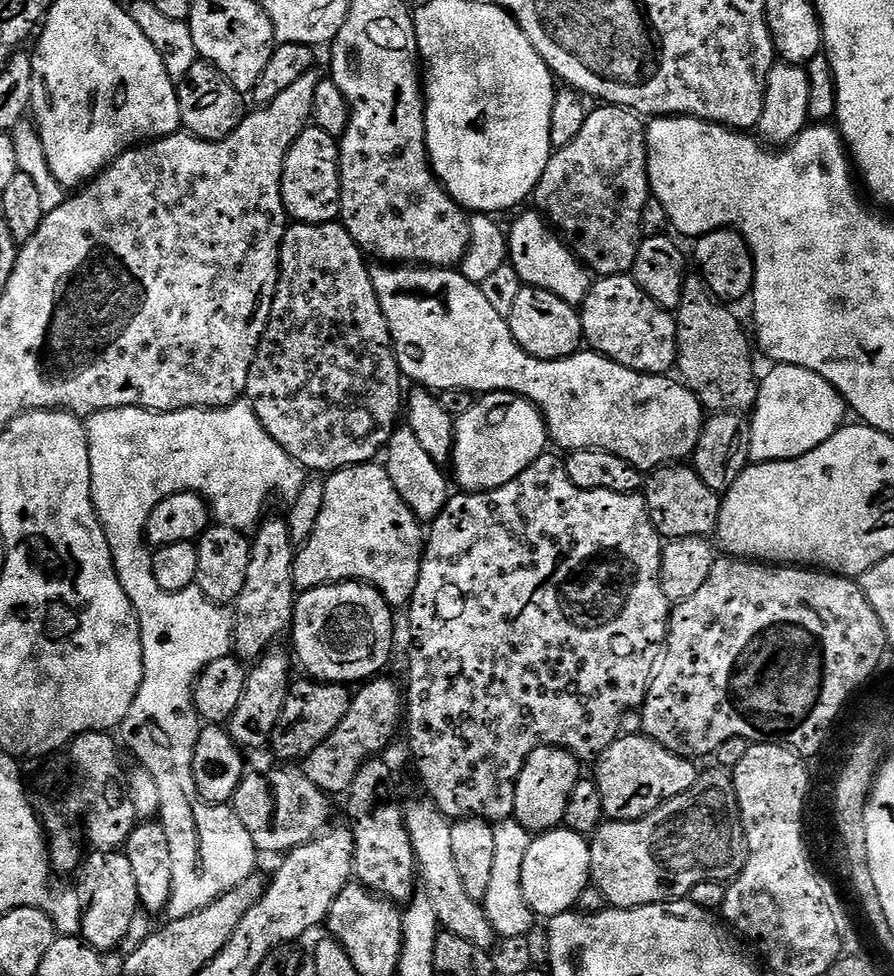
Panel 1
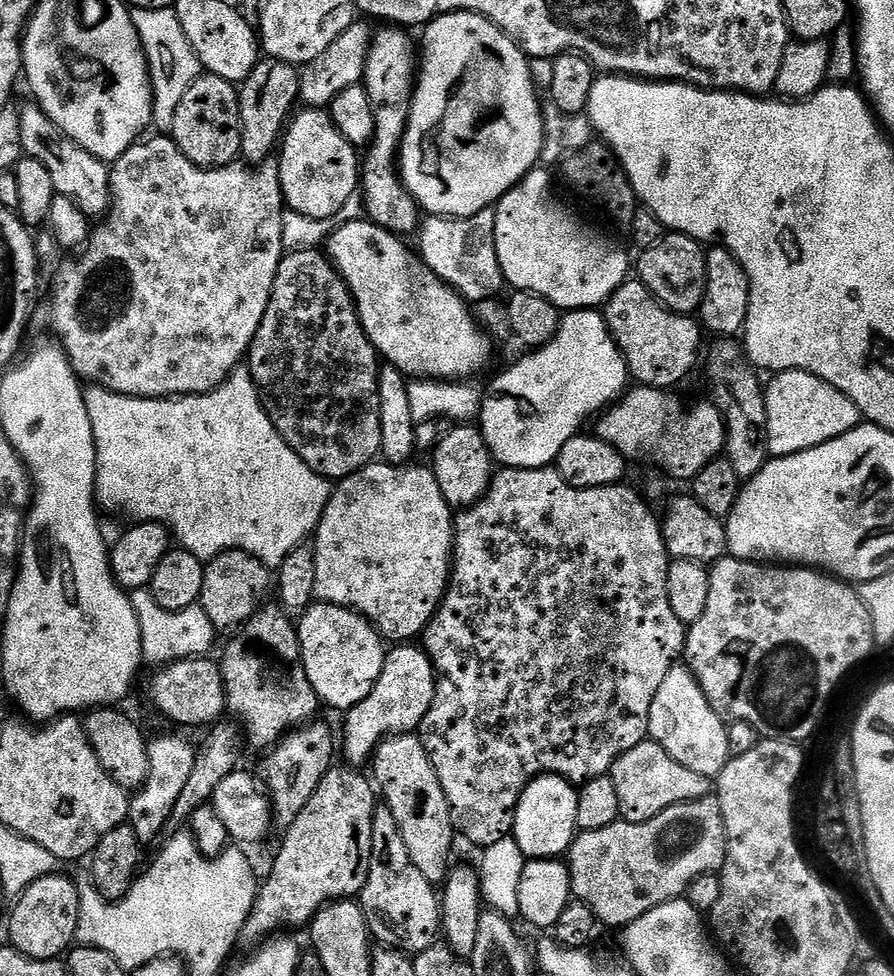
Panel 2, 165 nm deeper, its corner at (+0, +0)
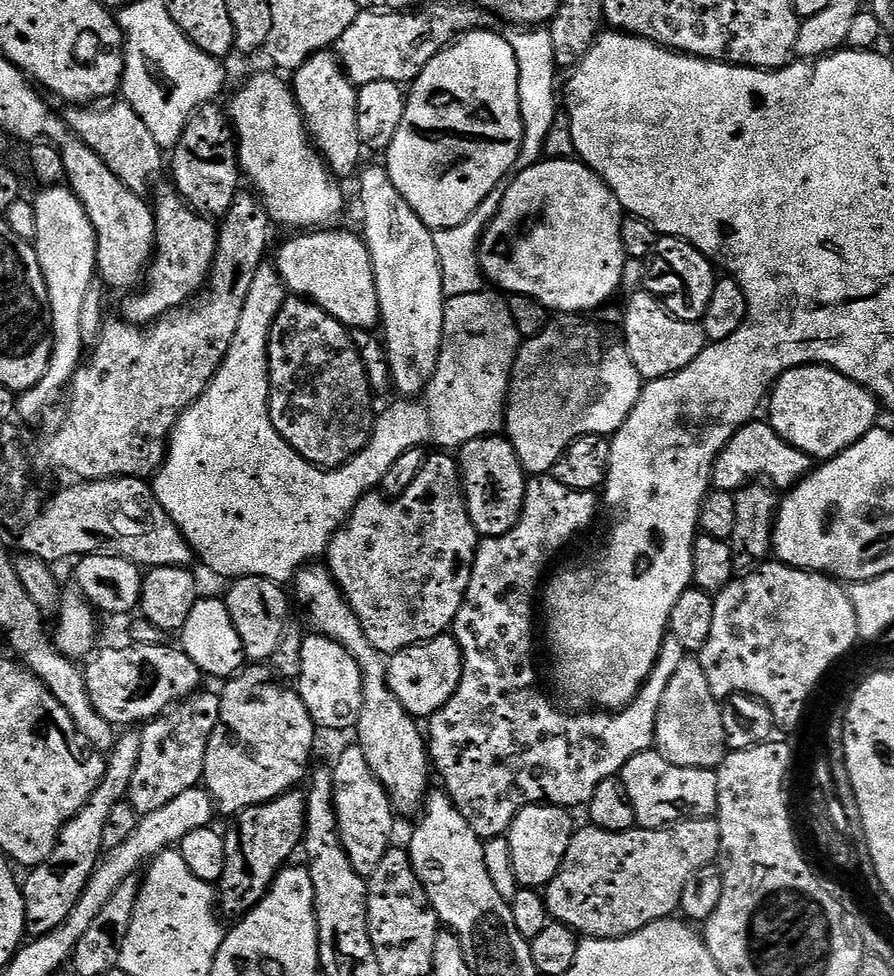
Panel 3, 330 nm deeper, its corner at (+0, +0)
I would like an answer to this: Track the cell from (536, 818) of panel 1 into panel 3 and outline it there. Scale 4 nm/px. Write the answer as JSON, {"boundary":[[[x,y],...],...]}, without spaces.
{"boundary":[[[531,804],[516,815],[506,839],[512,855],[512,873],[520,888],[543,890],[558,874],[558,866],[562,866],[562,858],[572,841],[572,816],[569,809],[553,804]]]}

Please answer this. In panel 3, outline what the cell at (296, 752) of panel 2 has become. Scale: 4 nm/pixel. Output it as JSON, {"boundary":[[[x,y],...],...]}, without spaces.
{"boundary":[[[293,790],[270,802],[236,813],[231,821],[232,829],[223,833],[226,846],[226,870],[222,870],[222,878],[218,881],[218,908],[225,917],[228,915],[243,918],[251,908],[256,908],[258,902],[262,902],[262,898],[272,887],[272,883],[276,881],[278,873],[291,861],[288,859],[295,852],[301,851],[304,842],[307,806],[307,795],[303,791]]]}

